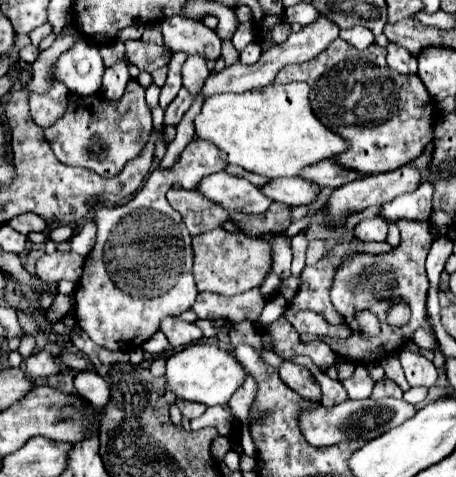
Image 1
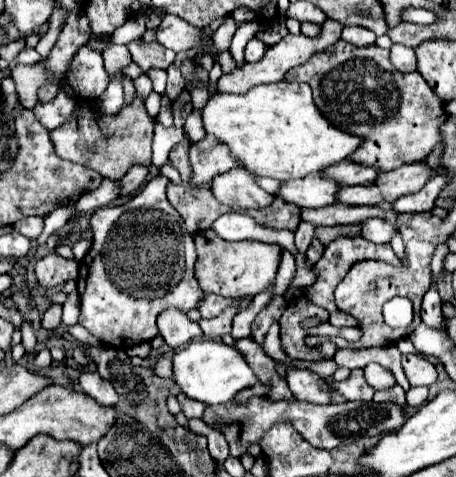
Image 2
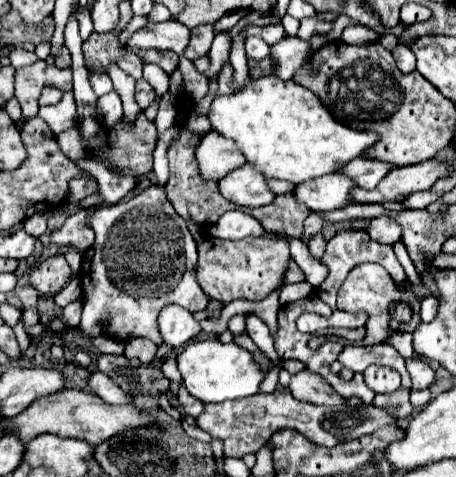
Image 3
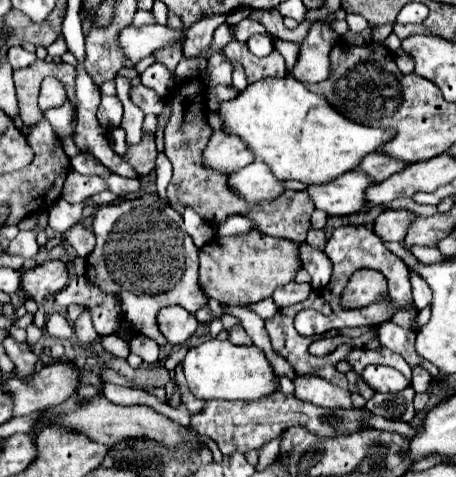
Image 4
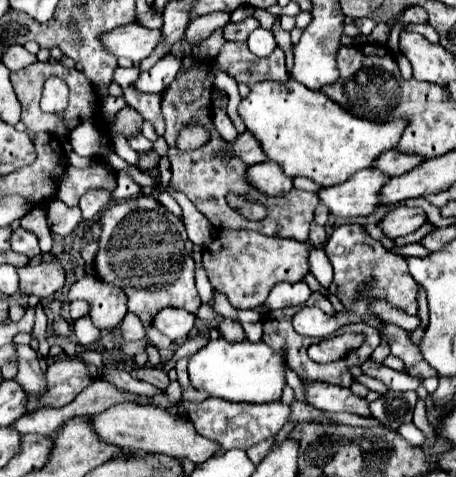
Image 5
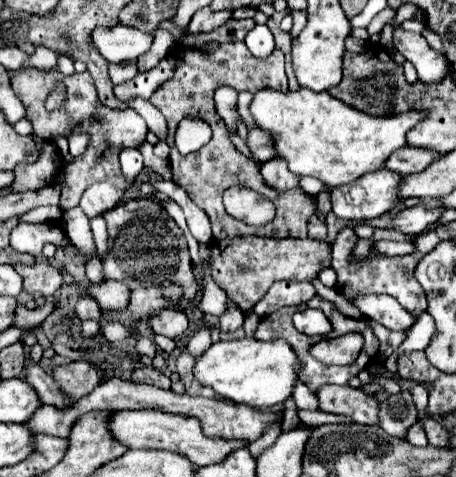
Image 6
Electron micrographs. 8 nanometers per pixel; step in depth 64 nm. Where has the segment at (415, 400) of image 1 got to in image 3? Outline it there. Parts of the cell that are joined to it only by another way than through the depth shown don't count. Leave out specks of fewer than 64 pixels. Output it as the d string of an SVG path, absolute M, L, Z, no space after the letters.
M410 390L410 402L416 410L424 408L430 402L430 390Z

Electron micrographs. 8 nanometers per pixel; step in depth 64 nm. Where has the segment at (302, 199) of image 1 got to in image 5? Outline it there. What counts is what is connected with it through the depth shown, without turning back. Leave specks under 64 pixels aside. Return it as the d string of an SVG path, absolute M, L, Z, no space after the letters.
M364 168L356 172L356 176L350 176L344 184L320 188L318 198L334 216L340 218L368 216L380 206L378 194L386 180L388 176L384 176L382 172Z

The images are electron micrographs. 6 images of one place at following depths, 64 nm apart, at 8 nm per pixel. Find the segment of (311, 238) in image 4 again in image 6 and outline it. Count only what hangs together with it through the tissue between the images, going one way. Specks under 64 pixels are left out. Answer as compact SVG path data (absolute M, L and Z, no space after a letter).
M312 216L308 222L308 236L314 240L326 240L326 224L318 216Z

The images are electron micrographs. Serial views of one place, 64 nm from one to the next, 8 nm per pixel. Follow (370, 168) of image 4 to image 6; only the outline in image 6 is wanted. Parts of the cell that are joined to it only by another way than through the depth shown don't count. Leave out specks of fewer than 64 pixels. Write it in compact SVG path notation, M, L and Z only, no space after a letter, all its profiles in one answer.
M400 148L396 152L392 152L392 158L388 158L384 162L384 168L406 176L412 172L422 172L434 158L438 158L440 154L432 152L432 150L424 150L424 148Z

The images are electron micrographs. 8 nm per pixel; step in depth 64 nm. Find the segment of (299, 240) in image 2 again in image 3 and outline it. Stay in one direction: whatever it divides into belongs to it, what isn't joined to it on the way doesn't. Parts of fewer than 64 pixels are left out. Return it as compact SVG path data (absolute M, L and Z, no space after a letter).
M312 212L312 214L308 216L308 220L304 222L304 236L300 236L300 240L302 240L304 244L308 244L308 242L312 240L312 234L316 234L316 232L320 232L320 230L322 230L322 218Z

